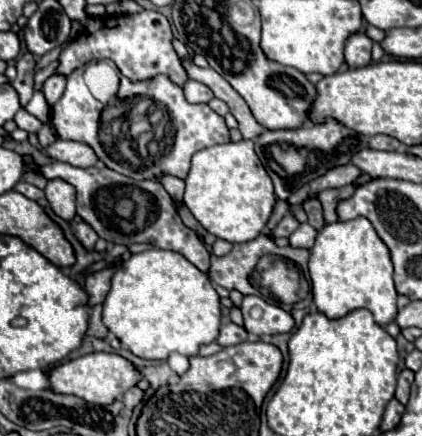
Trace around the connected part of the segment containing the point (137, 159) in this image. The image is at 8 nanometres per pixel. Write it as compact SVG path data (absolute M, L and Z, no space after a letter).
M84 67L76 69L68 75L66 89L64 89L62 97L56 101L56 123L54 123L54 105L52 105L52 125L56 125L54 127L56 135L60 139L88 143L106 167L110 167L122 175L128 175L132 179L158 179L160 175L170 173L174 177L186 179L188 169L190 169L190 159L196 151L230 141L230 133L224 123L224 117L216 115L216 111L212 111L204 103L200 103L200 105L188 103L182 87L176 85L168 75L156 75L152 79L136 81L136 83L126 77L120 77L118 97L120 99L138 97L138 95L148 97L152 105L164 107L162 117L164 119L168 117L170 125L166 121L164 123L158 121L160 127L156 127L156 123L152 123L152 127L148 127L148 131L140 133L136 139L132 139L130 133L114 135L108 127L100 127L100 117L102 117L104 107L100 101L96 101L92 97L82 75L84 75Z

